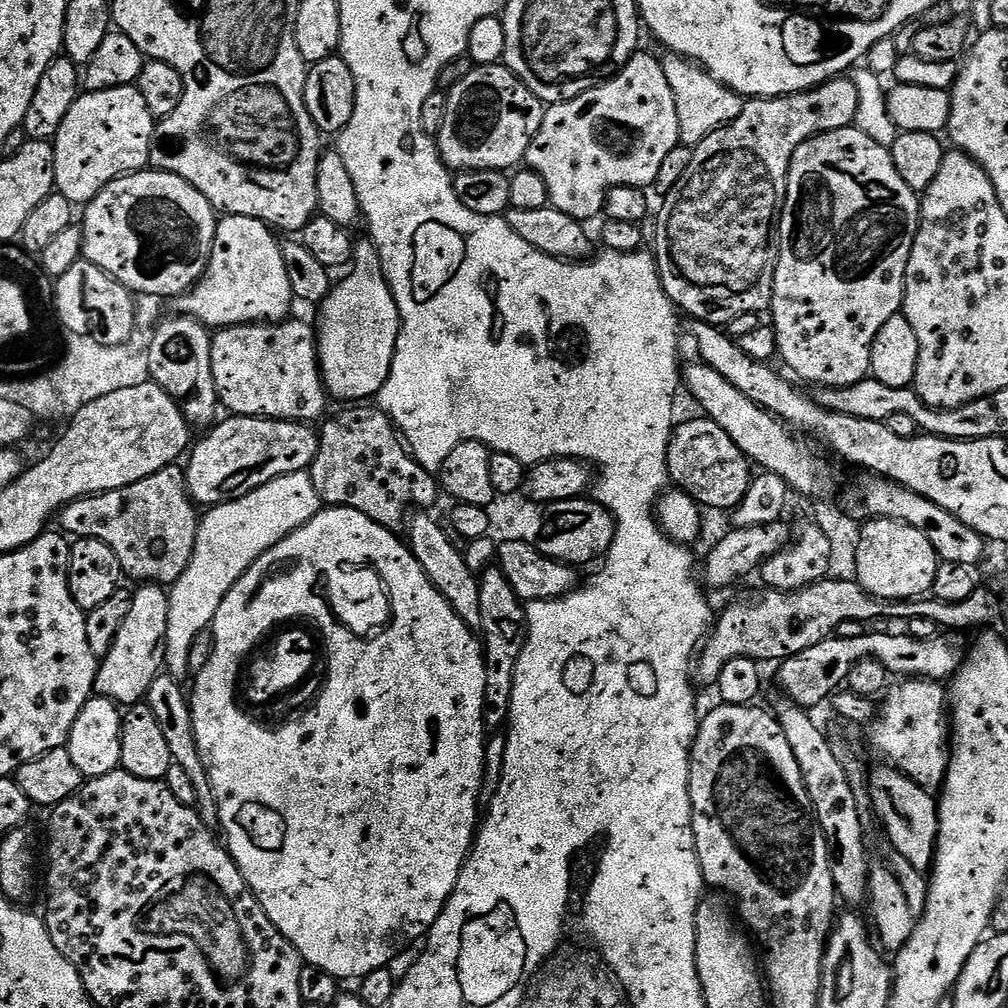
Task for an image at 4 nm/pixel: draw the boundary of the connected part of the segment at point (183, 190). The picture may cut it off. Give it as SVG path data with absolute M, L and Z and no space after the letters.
M141 170L119 176L114 182L107 184L83 212L83 259L113 276L133 294L141 292L144 296L175 298L191 290L208 269L210 254L214 250L218 213L198 189L174 174Z

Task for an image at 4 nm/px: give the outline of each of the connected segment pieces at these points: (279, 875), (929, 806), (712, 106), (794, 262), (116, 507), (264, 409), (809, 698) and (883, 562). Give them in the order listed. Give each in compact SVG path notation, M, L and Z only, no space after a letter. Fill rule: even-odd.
M325 507L314 518L310 518L310 522L306 522L306 526L302 526L298 530L294 530L286 538L282 538L282 542L278 542L278 546L274 546L270 550L266 550L266 554L262 554L254 562L254 566L250 566L250 570L246 570L243 578L236 583L230 590L230 594L226 594L226 598L222 598L222 606L218 606L218 614L214 614L212 619L212 657L210 662L206 662L206 666L201 672L195 673L196 689L191 689L190 703L192 705L192 721L194 722L194 734L198 742L198 754L202 754L202 766L206 766L206 774L210 778L210 786L216 795L218 802L218 810L220 811L220 828L222 829L223 839L226 841L228 853L232 856L232 861L238 866L238 870L242 874L242 878L246 878L246 882L250 886L252 893L256 895L256 901L262 906L262 910L270 918L270 922L274 922L274 926L287 940L296 947L300 959L305 965L322 970L326 974L335 976L337 981L353 980L359 982L364 977L370 975L374 970L389 967L393 962L392 959L403 950L407 944L412 944L415 940L423 941L428 935L428 931L434 926L434 922L438 918L438 914L442 914L444 904L450 898L450 894L454 890L454 886L460 877L460 871L464 868L464 863L468 861L468 854L472 851L472 845L476 839L478 831L478 821L482 816L482 804L480 808L480 800L482 801L482 793L484 791L484 746L486 743L486 725L484 722L484 699L486 698L486 662L484 661L484 646L481 637L477 635L473 629L469 628L466 622L462 622L462 618L458 618L458 614L454 614L454 610L450 606L450 602L446 602L446 598L442 598L442 594L432 585L430 578L422 570L422 566L416 561L416 556L412 553L411 548L403 539L396 537L397 533L390 528L378 526L378 522L374 522L370 518L366 518L366 514L358 514L358 510L350 510L349 508L329 508ZM341 562L354 562L356 564L368 564L376 568L380 568L380 572L384 572L384 580L388 580L388 588L392 588L392 601L396 603L396 624L392 624L391 630L375 633L371 638L365 638L363 635L348 636L348 632L344 632L344 628L336 628L336 624L332 624L332 616L328 616L328 608L324 608L324 604L319 598L314 598L316 592L316 580L328 568ZM284 616L316 616L316 620L320 620L320 624L324 624L324 632L328 632L328 641L332 644L332 684L328 684L328 692L324 695L324 700L320 700L320 708L316 708L316 712L312 712L312 716L308 716L308 720L304 720L304 724L292 724L292 728L263 728L258 730L256 724L248 724L246 711L241 705L232 701L232 687L234 686L234 678L238 675L238 667L242 661L242 654L248 652L248 647L252 645L256 636L260 636L264 632L264 628L269 628L272 620L284 620Z
M879 766L880 768L871 769L870 772L870 789L873 796L873 810L875 819L878 824L884 827L884 832L888 835L888 840L892 843L891 849L898 854L902 854L902 858L906 858L906 862L910 862L910 866L914 866L914 870L927 873L931 869L933 860L936 859L936 839L938 838L938 800L927 789L913 783L908 776L897 771L896 768L887 766Z
M668 54L665 57L662 60L664 73L670 82L670 90L674 90L674 106L678 106L681 145L701 144L714 130L734 122L734 118L738 118L738 114L742 114L746 103L745 97L740 96L737 92L732 92L725 84L715 80L699 64L694 64L675 54Z
M855 126L851 128L843 128L842 130L834 130L833 132L827 132L821 136L815 136L814 139L808 140L802 146L798 146L798 150L794 154L792 159L792 165L788 171L788 192L782 198L782 211L778 216L778 248L780 244L780 257L775 257L774 268L776 264L776 273L771 273L770 276L770 291L772 293L772 307L770 309L771 327L776 329L776 350L779 359L784 359L784 364L789 368L787 371L791 373L793 377L801 376L806 383L812 384L811 386L819 386L822 388L841 388L842 386L854 386L854 382L862 382L869 379L872 371L872 363L870 362L870 354L872 353L872 343L874 338L878 334L878 330L882 330L882 326L886 326L886 322L890 322L890 318L894 318L903 309L904 306L904 279L906 278L906 266L910 262L910 250L914 246L916 241L916 235L920 229L920 206L922 200L913 188L906 186L906 182L902 182L902 174L898 174L898 170L894 166L892 161L892 154L889 149L878 146L878 142L874 142L874 138L866 138L866 134L862 134L862 130Z
M176 462L133 485L84 496L61 508L59 520L61 533L106 542L118 554L118 562L129 581L161 586L171 586L190 566L200 525L197 505L188 494L185 469Z
M289 318L283 322L269 322L267 324L236 324L232 328L219 329L212 338L212 369L216 383L216 395L219 403L224 404L233 416L262 416L269 420L299 420L301 422L316 422L325 415L324 407L330 403L330 396L325 391L324 380L321 376L319 350L317 348L317 329L304 320Z
M865 631L858 638L829 638L818 642L818 646L810 646L810 650L802 650L802 654L794 654L779 665L780 684L784 687L783 695L800 708L816 710L820 703L827 701L837 690L845 687L850 670L859 660L876 660L889 674L896 678L919 678L933 682L948 682L956 675L962 663L962 648L950 641L944 640L943 635L935 636L932 640L916 640L913 636L901 634L895 636L892 632Z
M897 520L867 521L860 532L860 541L856 544L857 584L879 600L914 600L924 598L932 591L932 583L941 559L936 555L934 546L918 530L909 524Z

